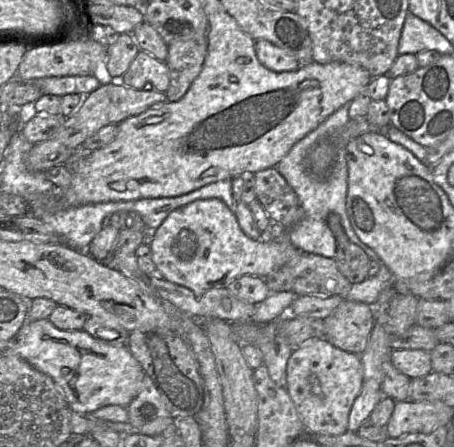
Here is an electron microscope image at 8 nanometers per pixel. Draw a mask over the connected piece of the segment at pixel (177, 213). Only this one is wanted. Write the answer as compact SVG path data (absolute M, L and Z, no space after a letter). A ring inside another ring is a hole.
M216 198L196 200L179 209L174 210L167 216L167 218L163 221L163 223L154 232L153 237L150 240L148 240L148 243L151 248L152 260L156 266L157 274L169 282L190 289L195 294L204 294L205 292L214 288L225 288L233 281L244 275L251 275L251 276L258 276L261 278L265 278L269 274L279 270L284 264L289 262L299 252L305 252L296 248L288 238L285 238L280 241L271 241L268 238L264 238L262 240L251 239L249 236L247 236L244 233L244 231L240 227L236 214L231 209L229 209L222 200Z

